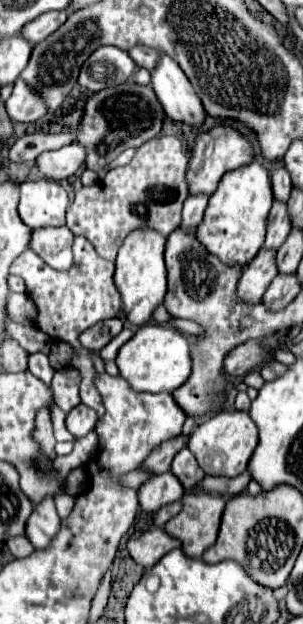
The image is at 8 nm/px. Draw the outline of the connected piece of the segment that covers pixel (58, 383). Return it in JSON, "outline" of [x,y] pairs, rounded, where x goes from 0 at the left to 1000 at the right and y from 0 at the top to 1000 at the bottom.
{"outline":[[[234,585],[182,595],[182,601],[175,601],[168,623],[182,630],[182,649],[201,652],[215,662],[228,662],[241,652],[254,652],[267,646],[261,614],[267,614],[267,601]]]}

